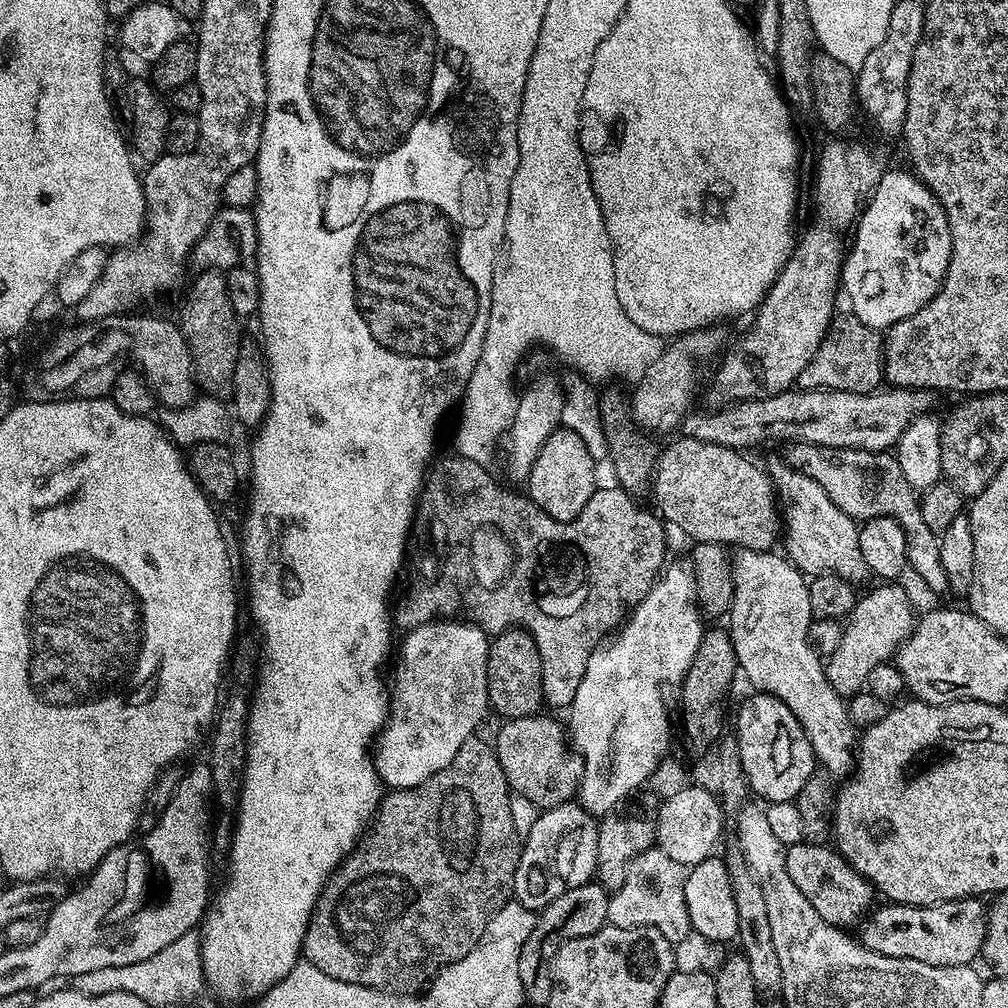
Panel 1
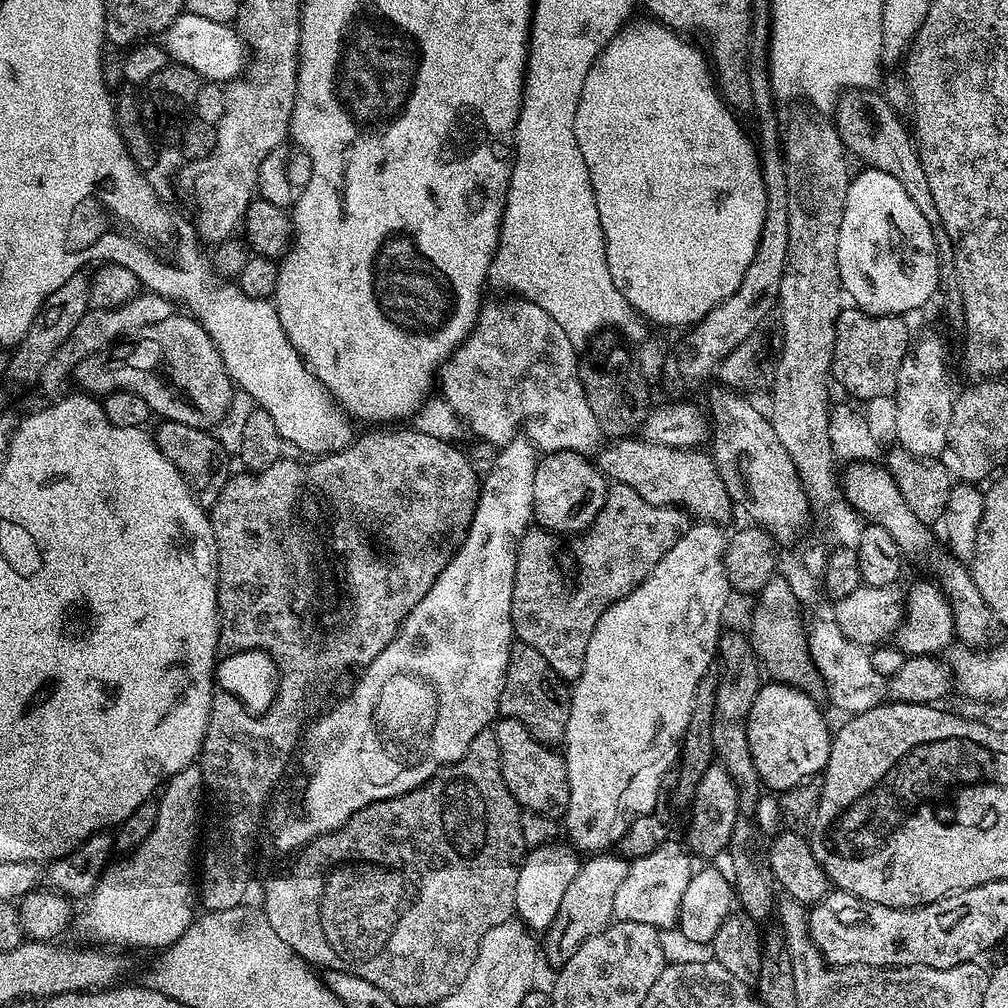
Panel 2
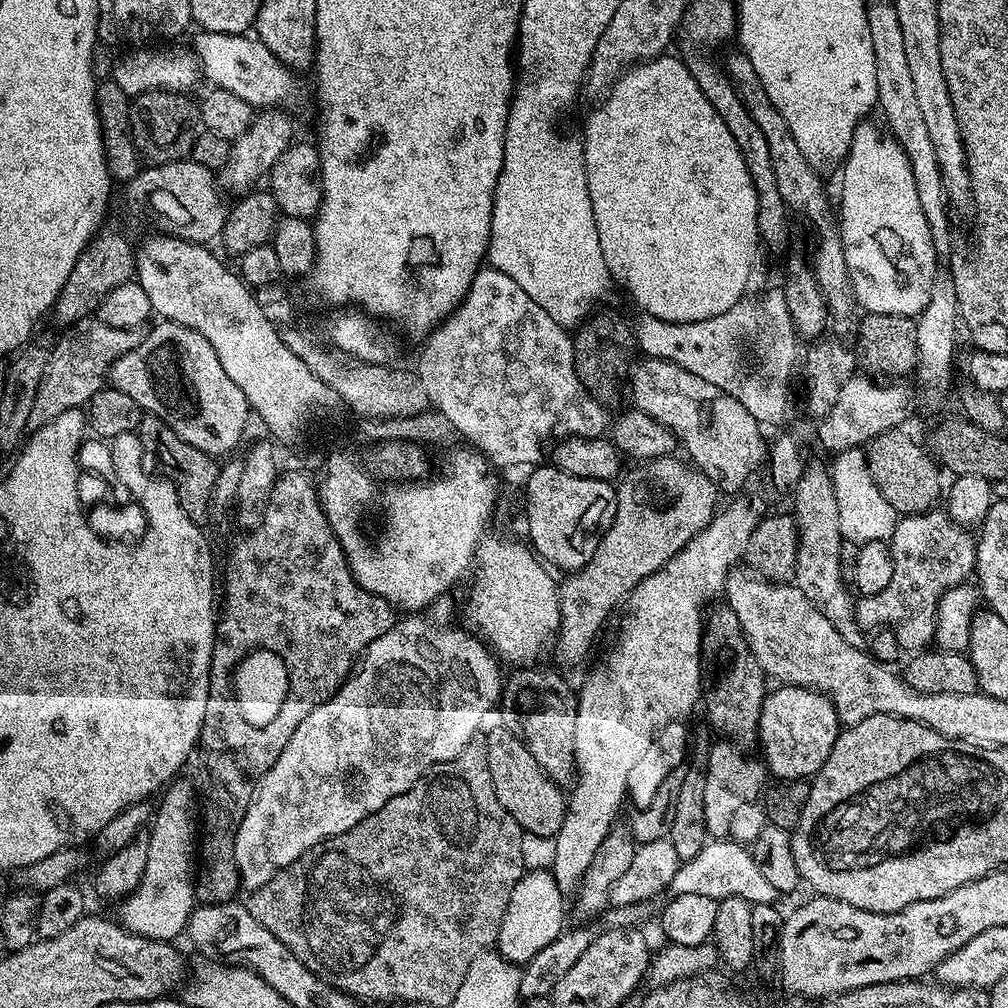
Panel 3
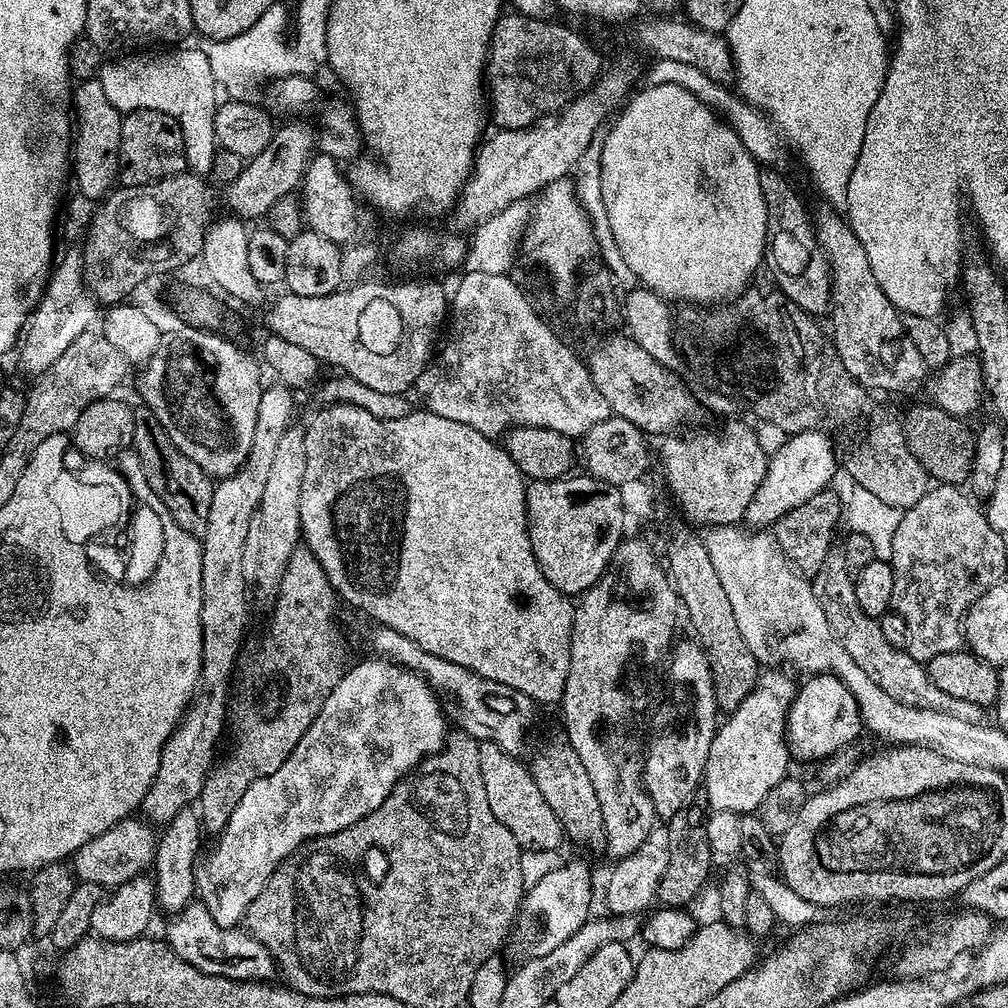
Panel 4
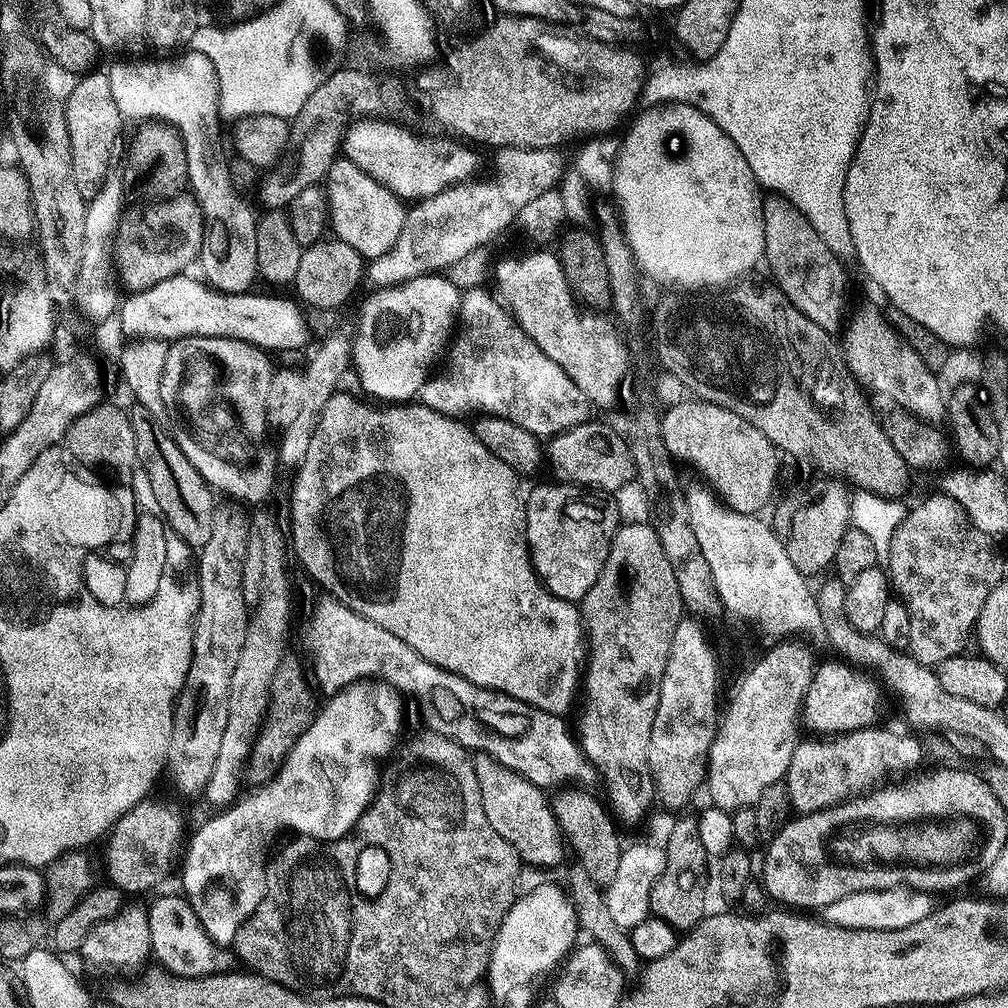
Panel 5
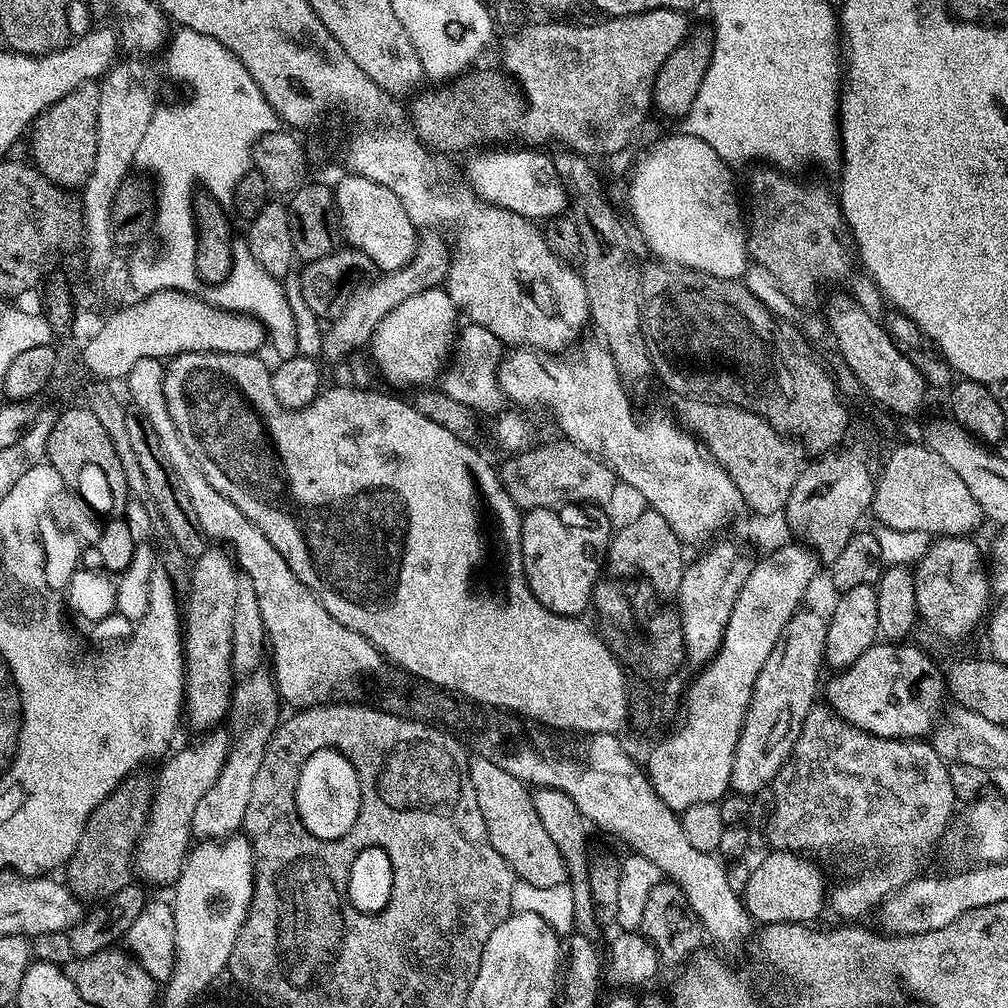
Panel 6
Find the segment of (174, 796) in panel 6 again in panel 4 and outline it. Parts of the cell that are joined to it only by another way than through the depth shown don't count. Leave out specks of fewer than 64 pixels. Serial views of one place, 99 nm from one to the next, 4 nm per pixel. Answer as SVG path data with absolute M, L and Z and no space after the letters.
M129 818L110 826L110 830L98 834L98 838L90 838L90 842L83 844L70 857L70 867L77 881L99 884L101 889L111 890L151 869L158 847L156 832L157 829L143 819Z

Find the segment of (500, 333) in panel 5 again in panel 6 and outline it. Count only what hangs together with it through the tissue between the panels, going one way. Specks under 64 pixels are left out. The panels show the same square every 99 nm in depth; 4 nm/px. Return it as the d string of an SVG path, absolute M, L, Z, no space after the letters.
M473 322L465 323L459 329L450 363L442 376L443 392L450 394L450 398L481 411L492 410L500 403L505 403L506 393L498 375L500 361L505 352L505 345L501 344L494 334L490 334L486 326Z

